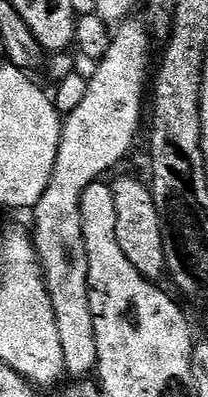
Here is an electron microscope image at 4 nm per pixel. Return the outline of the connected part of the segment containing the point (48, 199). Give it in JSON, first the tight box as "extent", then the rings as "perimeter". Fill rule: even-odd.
{"extent":[32,17,152,381],"perimeter":[[[129,17],[123,19],[121,23],[113,28],[110,36],[110,44],[108,45],[108,53],[104,53],[102,59],[97,60],[94,72],[89,72],[86,84],[88,85],[88,93],[84,93],[83,103],[76,109],[72,109],[72,113],[65,116],[62,124],[62,136],[60,137],[60,149],[56,153],[56,165],[52,169],[52,177],[48,181],[48,189],[44,189],[44,197],[40,197],[40,201],[32,209],[34,215],[34,231],[32,230],[32,238],[34,240],[34,248],[38,254],[38,263],[42,267],[42,277],[46,280],[46,292],[52,301],[52,309],[56,313],[56,333],[60,335],[60,349],[64,351],[64,365],[66,366],[66,375],[74,381],[86,381],[95,374],[98,366],[98,354],[96,353],[96,333],[92,325],[92,309],[90,308],[90,286],[88,285],[88,249],[84,245],[84,225],[80,217],[80,201],[84,197],[84,189],[88,189],[88,185],[99,182],[103,178],[105,171],[110,171],[130,150],[134,147],[134,138],[138,135],[138,126],[143,126],[144,123],[144,103],[142,107],[142,98],[147,98],[148,95],[148,76],[152,71],[152,59],[150,63],[150,43],[152,44],[152,36],[141,18]]]}

